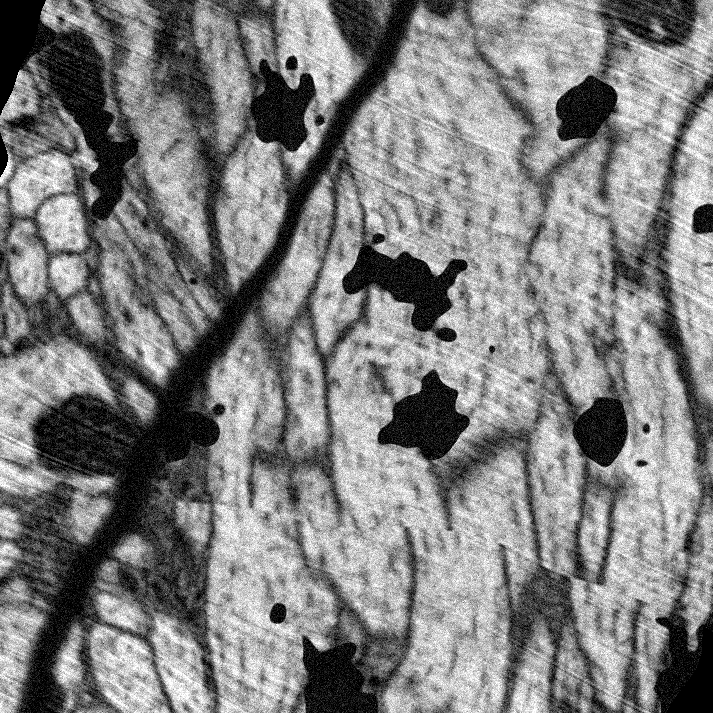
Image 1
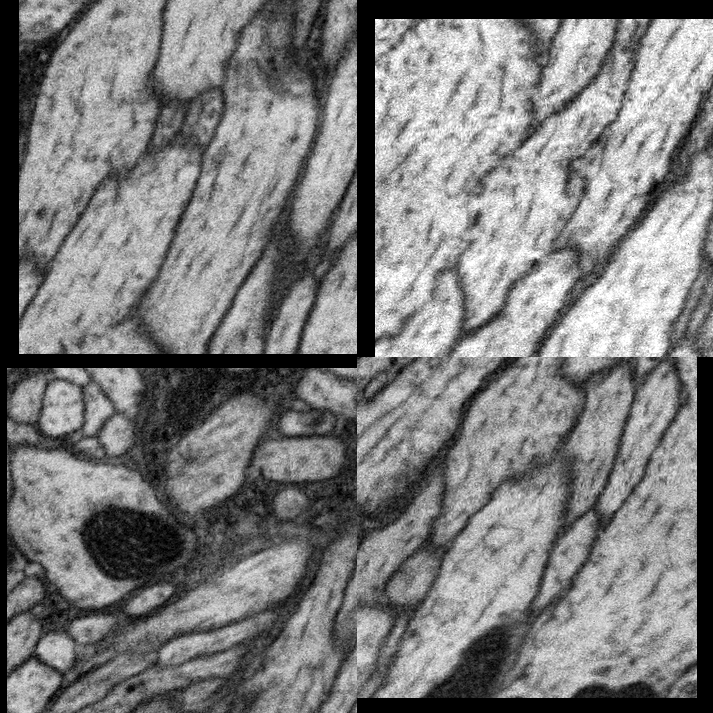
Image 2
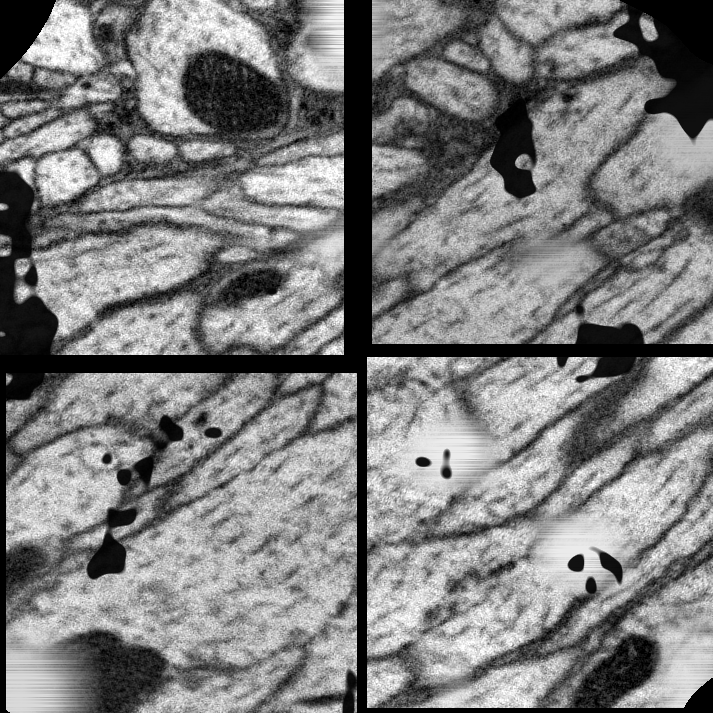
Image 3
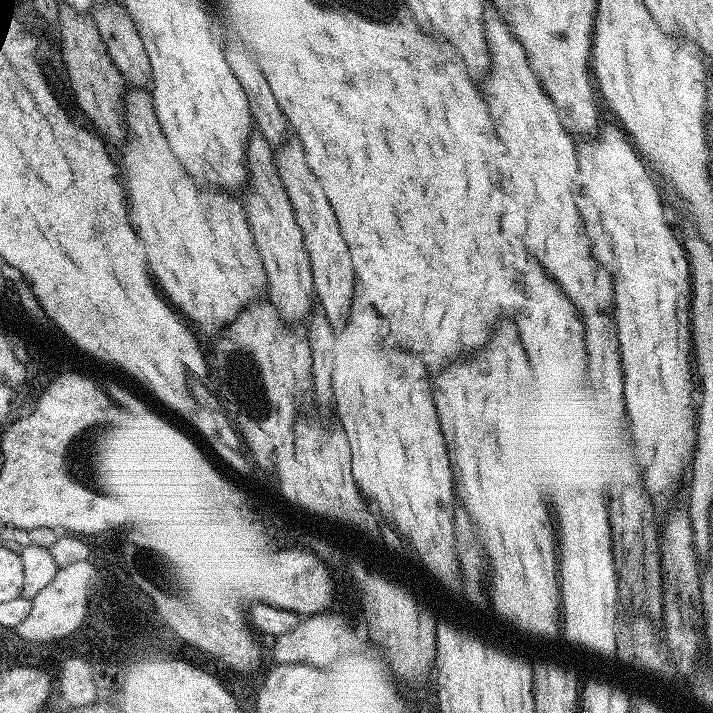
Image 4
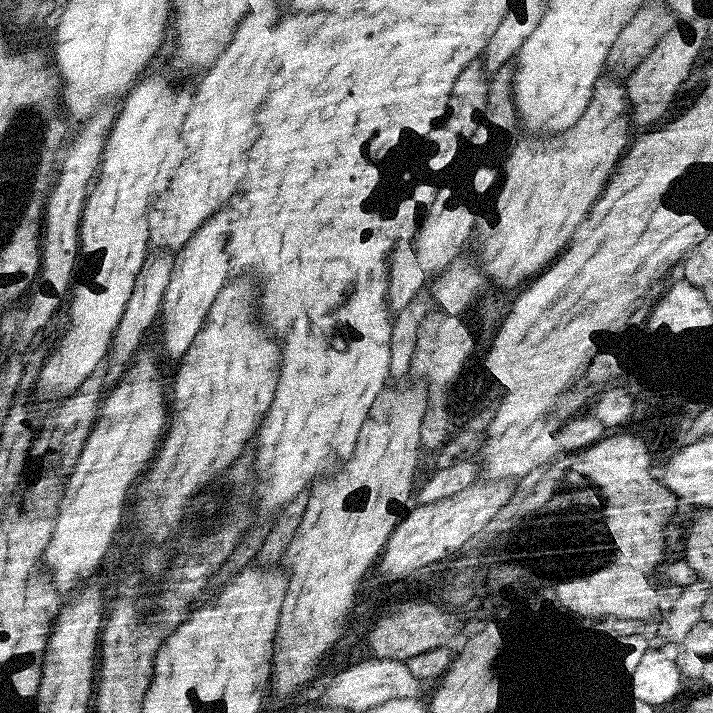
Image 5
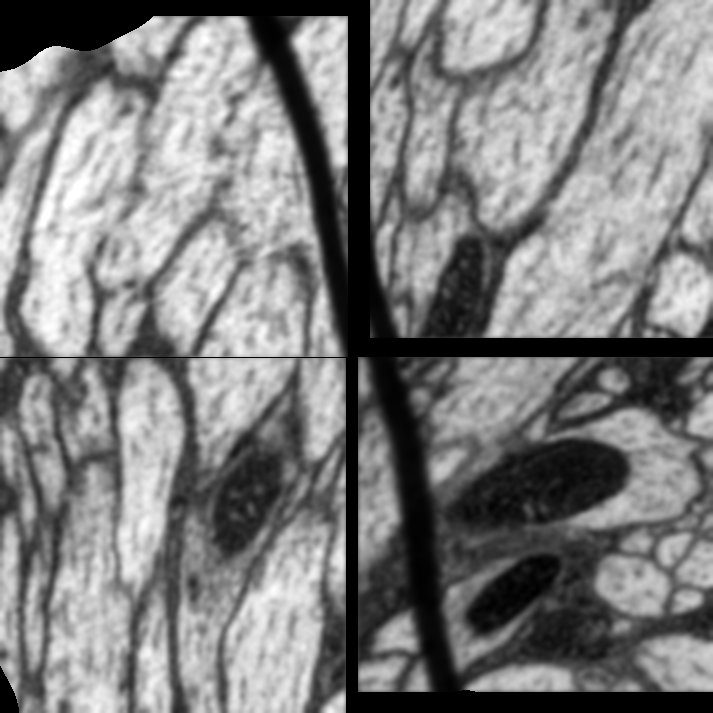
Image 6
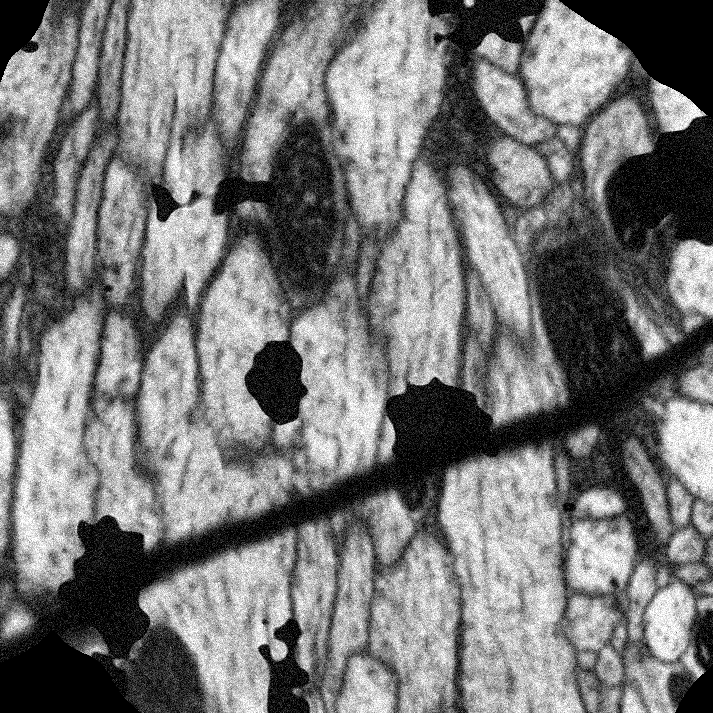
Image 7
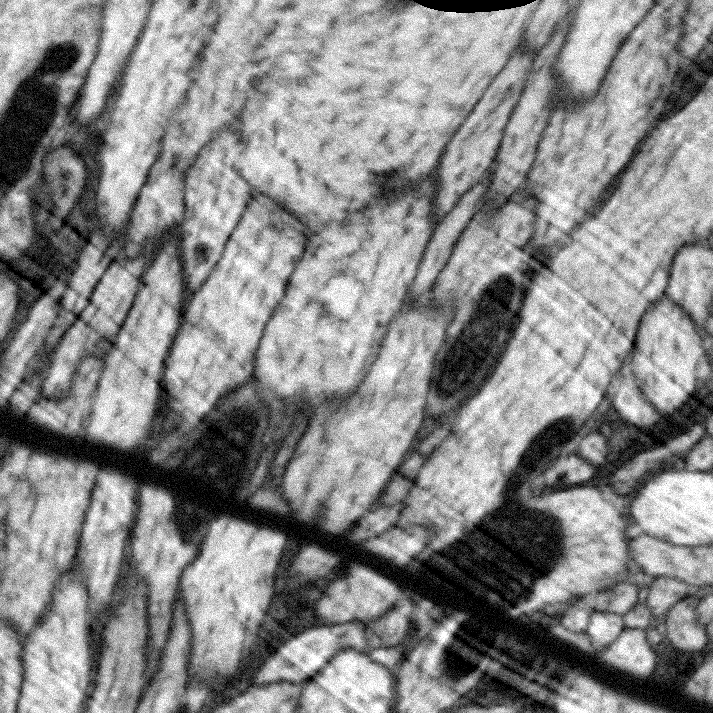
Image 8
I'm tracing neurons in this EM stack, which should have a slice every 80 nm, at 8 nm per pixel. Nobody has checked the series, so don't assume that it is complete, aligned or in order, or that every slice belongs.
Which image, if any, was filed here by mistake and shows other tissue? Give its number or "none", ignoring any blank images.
none

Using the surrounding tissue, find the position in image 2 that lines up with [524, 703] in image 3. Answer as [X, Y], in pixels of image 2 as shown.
[677, 259]

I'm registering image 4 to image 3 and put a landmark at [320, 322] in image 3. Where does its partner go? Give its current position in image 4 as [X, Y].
[315, 396]

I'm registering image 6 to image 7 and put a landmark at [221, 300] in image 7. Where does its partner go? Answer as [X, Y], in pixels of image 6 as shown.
[210, 362]

